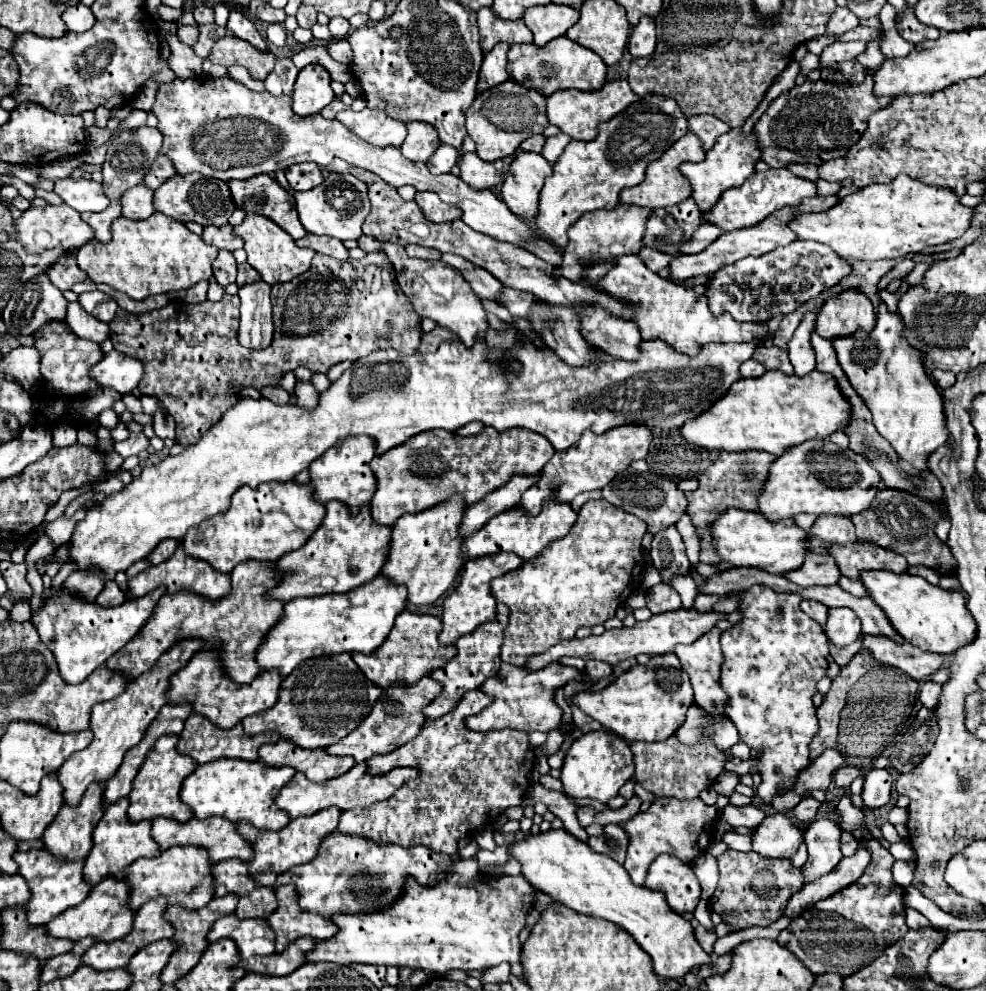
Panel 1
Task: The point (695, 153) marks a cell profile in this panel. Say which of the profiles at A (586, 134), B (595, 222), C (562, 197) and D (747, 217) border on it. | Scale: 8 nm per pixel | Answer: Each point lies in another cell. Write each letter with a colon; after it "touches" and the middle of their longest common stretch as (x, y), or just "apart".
A: apart
B: touches (636, 205)
C: touches (650, 163)
D: apart

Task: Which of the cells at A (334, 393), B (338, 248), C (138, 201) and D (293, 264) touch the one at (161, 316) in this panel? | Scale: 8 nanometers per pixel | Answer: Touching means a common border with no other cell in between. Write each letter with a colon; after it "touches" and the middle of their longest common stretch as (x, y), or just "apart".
A: touches (387, 349)
B: touches (332, 257)
C: apart
D: touches (297, 275)

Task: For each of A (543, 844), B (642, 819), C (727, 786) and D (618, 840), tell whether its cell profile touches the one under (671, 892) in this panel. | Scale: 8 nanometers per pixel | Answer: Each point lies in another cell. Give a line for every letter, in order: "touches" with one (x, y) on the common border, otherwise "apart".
A: touches (664, 898)
B: touches (664, 854)
C: apart
D: apart

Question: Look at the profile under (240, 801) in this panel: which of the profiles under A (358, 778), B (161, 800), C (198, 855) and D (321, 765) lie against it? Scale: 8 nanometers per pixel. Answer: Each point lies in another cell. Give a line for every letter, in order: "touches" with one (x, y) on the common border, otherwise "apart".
A: touches (279, 793)
B: touches (180, 791)
C: apart
D: touches (278, 766)

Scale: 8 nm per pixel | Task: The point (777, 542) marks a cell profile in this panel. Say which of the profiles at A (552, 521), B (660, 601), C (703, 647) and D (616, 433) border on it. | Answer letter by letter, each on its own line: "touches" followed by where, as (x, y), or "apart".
A: apart
B: apart
C: apart
D: apart

